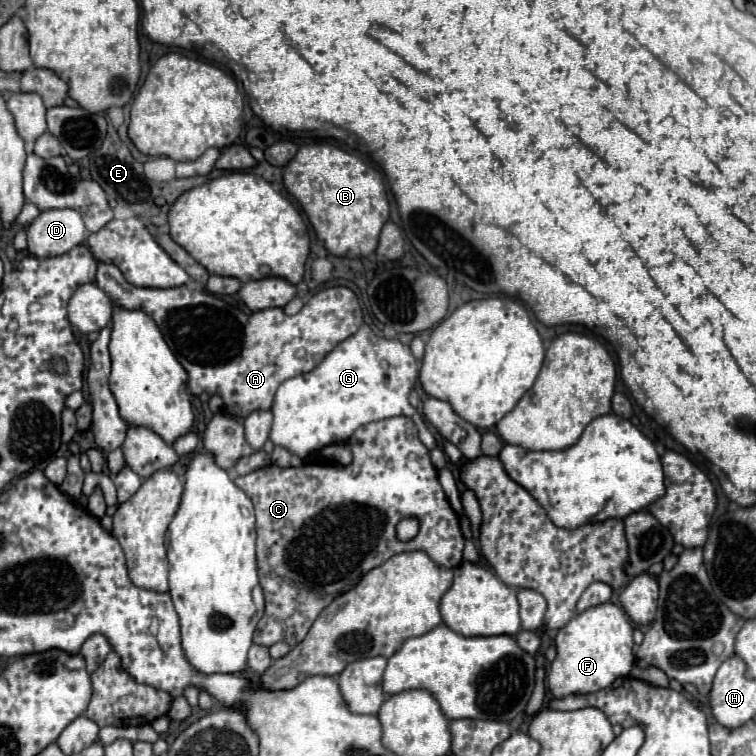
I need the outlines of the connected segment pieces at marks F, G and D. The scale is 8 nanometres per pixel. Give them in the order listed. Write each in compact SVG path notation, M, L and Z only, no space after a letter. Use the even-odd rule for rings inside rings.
M617 604L593 606L563 626L555 636L557 658L551 664L547 684L553 698L591 694L611 686L617 678L629 676L633 668L633 624Z
M363 324L355 336L335 346L315 370L289 378L277 388L271 406L273 426L269 438L275 446L283 446L301 460L309 460L305 458L309 450L319 450L341 438L349 440L363 424L407 416L413 418L419 430L419 440L431 450L437 446L437 440L419 412L409 404L409 392L413 390L417 376L419 362L413 358L407 344L379 338L367 324Z
M45 210L27 228L27 250L37 258L59 256L85 240L85 224L77 210Z

